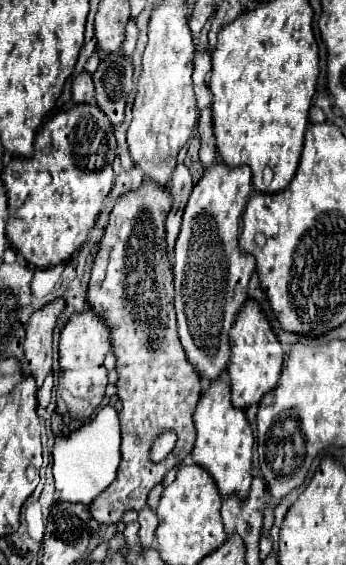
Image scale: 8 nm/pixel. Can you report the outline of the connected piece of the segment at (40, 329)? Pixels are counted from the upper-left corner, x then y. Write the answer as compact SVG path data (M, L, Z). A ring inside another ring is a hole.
M54 299L52 303L38 309L28 321L22 367L24 377L34 375L38 387L42 385L46 373L52 369L52 331L64 309L66 309L64 299Z

